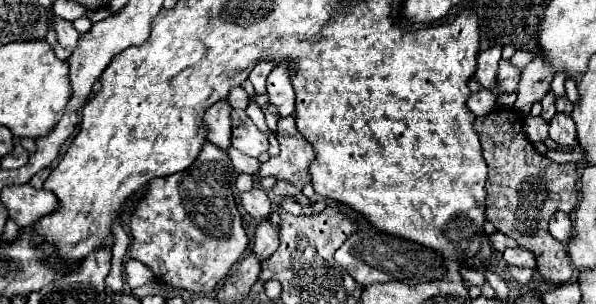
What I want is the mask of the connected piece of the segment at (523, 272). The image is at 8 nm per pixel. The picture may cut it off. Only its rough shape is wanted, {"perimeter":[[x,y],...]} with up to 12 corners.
{"perimeter":[[507,266],[517,282],[529,282],[535,270]]}

